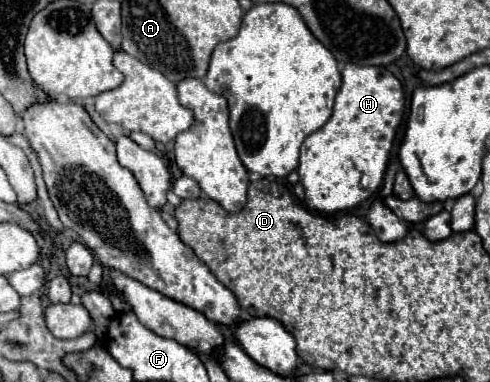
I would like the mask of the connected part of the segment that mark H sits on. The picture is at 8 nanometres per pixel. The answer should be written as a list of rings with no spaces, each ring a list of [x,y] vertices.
[[[346,63],[334,113],[326,127],[306,137],[300,147],[298,175],[306,193],[306,207],[316,213],[352,209],[383,183],[396,131],[404,119],[402,83],[386,67]]]

